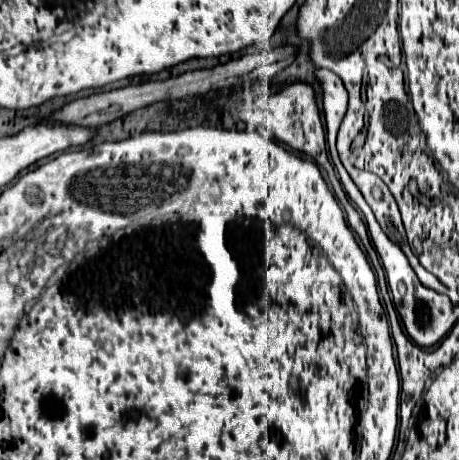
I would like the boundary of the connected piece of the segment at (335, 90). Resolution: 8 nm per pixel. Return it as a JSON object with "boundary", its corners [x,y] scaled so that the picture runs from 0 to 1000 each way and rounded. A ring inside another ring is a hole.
{"boundary":[[[691,152],[686,165],[699,178],[704,191],[704,239],[708,239],[708,265],[712,265],[712,309],[725,313],[734,300],[734,283],[743,274],[743,261],[756,243],[756,196],[734,161],[721,152]]]}

